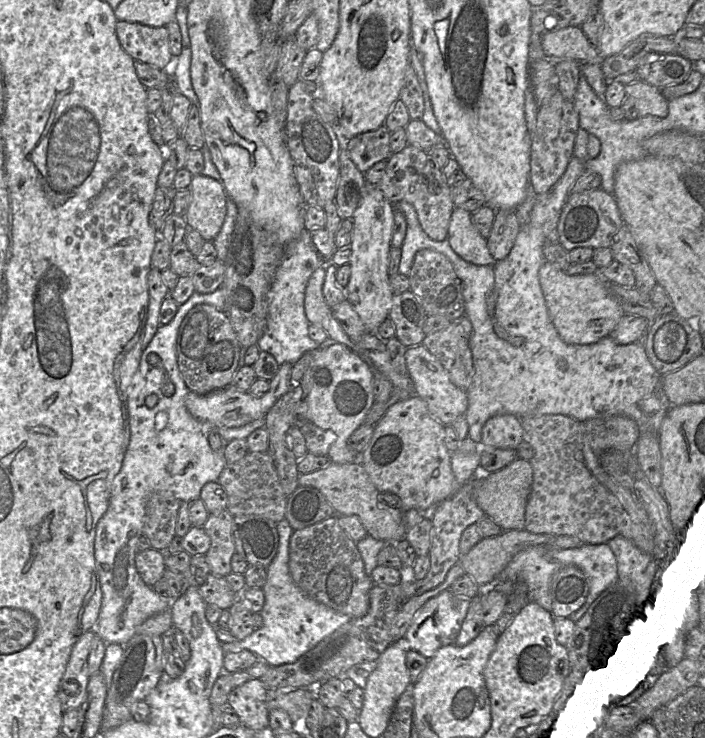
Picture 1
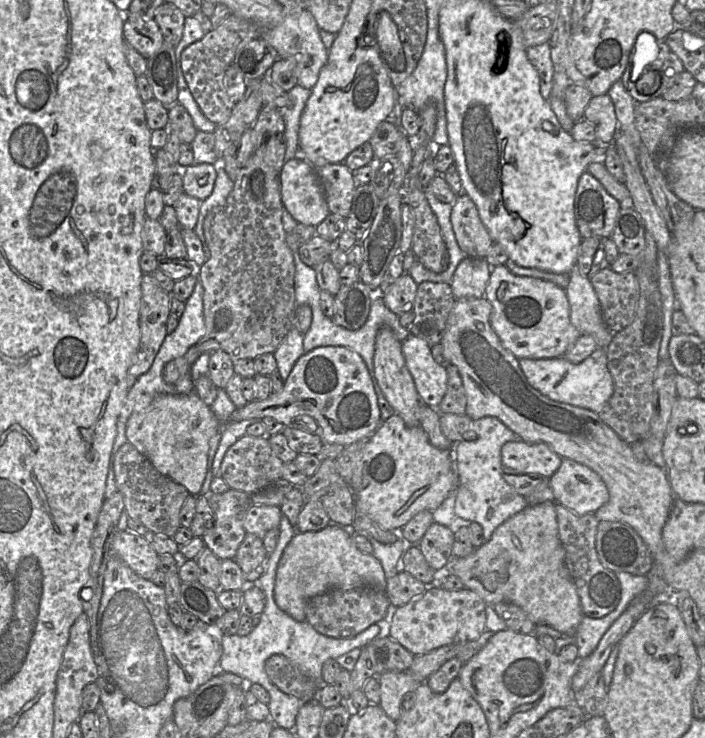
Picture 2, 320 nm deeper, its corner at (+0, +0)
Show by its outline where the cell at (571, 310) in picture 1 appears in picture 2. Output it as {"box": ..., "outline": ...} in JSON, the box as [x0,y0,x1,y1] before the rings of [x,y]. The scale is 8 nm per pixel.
{"box":[484,265,581,360],"outline":[[[505,265],[492,267],[484,296],[492,306],[491,326],[502,345],[518,360],[562,357],[581,333],[570,320],[565,289],[542,279],[513,275]]]}

